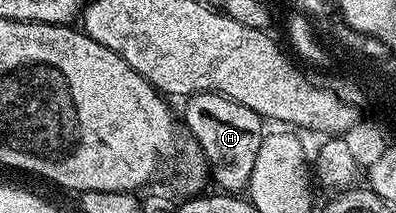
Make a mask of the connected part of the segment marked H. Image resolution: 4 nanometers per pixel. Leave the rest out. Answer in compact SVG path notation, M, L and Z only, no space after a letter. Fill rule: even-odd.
M198 92L186 97L183 118L188 130L199 144L200 153L214 180L224 193L242 193L252 176L257 150L263 137L262 117L217 92Z

